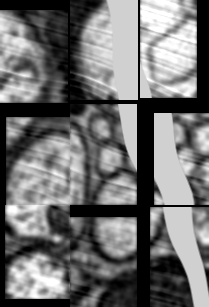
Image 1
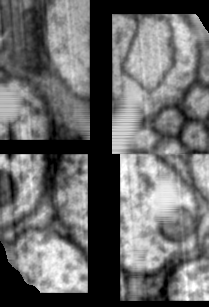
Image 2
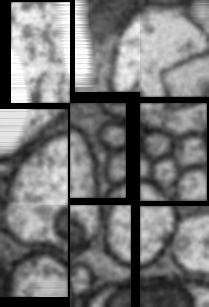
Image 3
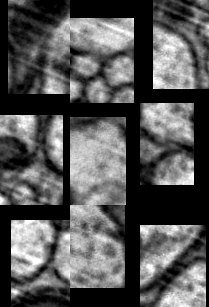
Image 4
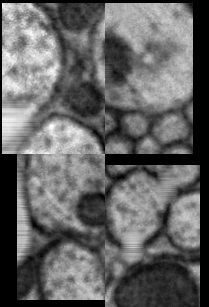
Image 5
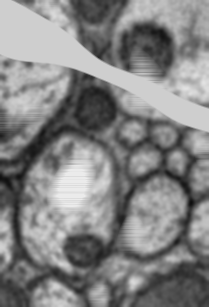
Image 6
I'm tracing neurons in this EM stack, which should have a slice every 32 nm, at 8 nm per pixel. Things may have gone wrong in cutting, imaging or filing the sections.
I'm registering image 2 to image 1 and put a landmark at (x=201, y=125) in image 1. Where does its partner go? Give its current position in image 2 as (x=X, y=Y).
(x=188, y=94)

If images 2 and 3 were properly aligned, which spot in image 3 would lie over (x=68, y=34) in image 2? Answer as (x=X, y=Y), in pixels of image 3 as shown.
(x=145, y=43)

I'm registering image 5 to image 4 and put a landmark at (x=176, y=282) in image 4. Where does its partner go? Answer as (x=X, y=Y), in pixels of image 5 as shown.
(x=34, y=139)

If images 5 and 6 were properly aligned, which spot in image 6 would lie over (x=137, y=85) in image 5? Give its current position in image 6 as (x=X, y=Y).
(x=176, y=78)

